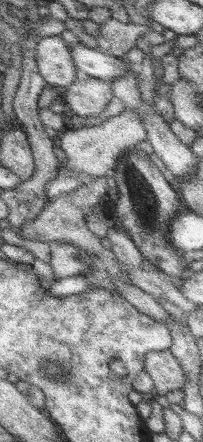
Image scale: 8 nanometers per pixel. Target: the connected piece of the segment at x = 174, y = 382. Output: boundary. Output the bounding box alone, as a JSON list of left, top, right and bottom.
[145,350,187,396]

